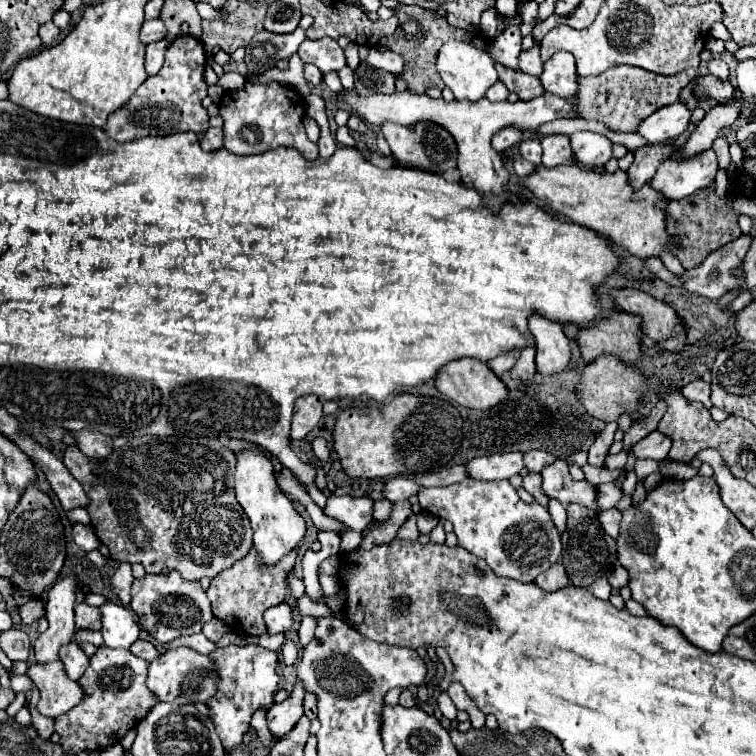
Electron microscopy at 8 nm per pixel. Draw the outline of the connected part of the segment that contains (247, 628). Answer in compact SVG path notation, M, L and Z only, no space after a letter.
M255 548L249 550L247 558L241 558L241 562L235 562L235 566L223 570L219 576L211 580L211 586L207 588L207 598L211 600L213 616L223 620L233 632L243 634L265 634L267 628L263 624L263 612L271 608L273 604L281 604L287 596L287 584L285 576L293 570L297 558L297 550L291 550L283 562L277 562L275 566L261 566L259 554L255 554Z

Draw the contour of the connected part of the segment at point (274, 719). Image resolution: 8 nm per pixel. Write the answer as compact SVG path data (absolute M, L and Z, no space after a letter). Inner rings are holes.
M297 682L289 700L285 700L281 704L273 704L267 710L267 726L269 726L269 732L273 738L283 738L299 722L299 718L303 716L303 706L301 706L303 696L305 696L305 690L303 690L301 682Z

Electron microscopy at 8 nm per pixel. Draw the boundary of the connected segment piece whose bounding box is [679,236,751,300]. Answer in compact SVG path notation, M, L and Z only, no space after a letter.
M741 236L735 242L719 248L709 254L705 262L701 262L693 270L685 270L679 278L687 292L695 292L707 298L721 298L727 290L735 290L743 284L743 276L733 276L731 270L741 266L745 252L749 250L751 236Z

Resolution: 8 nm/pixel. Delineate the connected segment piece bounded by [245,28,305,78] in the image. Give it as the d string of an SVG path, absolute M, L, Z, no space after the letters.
M297 28L291 34L271 34L267 30L257 32L253 40L247 44L245 64L249 68L249 78L275 68L275 62L289 58L297 52L299 44L305 40L305 30Z

